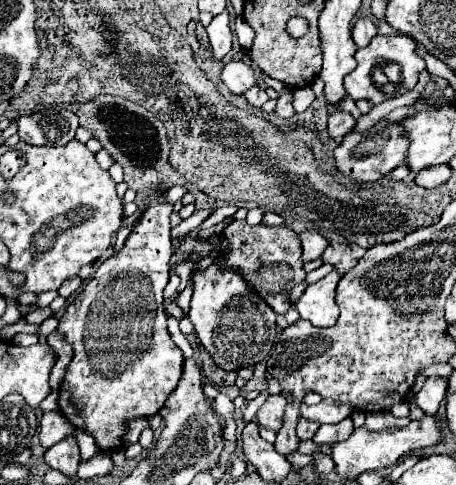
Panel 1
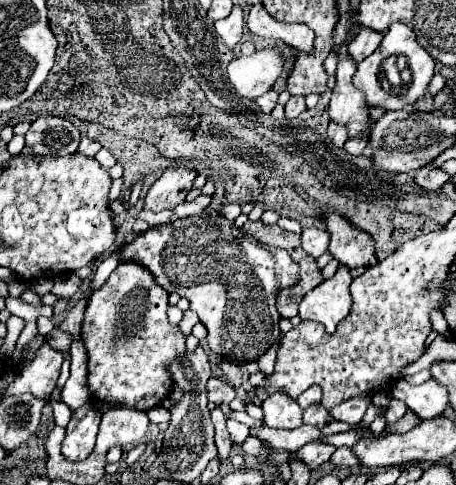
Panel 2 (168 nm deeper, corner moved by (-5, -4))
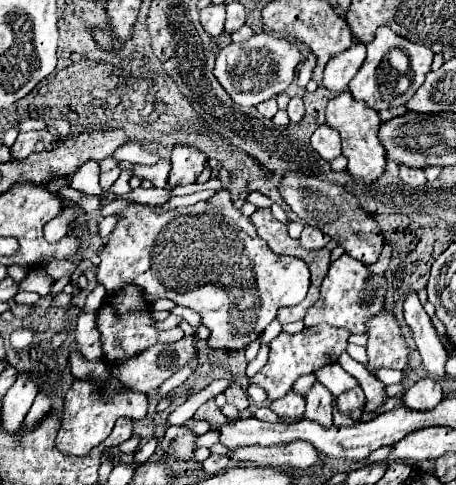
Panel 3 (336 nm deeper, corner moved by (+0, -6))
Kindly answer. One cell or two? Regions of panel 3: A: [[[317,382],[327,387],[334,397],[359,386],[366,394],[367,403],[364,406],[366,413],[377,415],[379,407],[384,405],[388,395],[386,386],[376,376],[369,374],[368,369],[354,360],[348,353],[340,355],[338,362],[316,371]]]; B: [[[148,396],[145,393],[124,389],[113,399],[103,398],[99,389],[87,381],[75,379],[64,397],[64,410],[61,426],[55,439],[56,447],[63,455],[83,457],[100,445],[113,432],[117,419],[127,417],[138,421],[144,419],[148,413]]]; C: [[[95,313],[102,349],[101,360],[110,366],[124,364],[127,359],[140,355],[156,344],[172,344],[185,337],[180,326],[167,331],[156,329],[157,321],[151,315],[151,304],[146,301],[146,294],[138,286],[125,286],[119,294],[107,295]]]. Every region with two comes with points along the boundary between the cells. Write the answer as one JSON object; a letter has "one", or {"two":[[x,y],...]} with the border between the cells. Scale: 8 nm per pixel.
{"A":{"two":[[339,362],[357,380],[359,385]]},"B":"one","C":"one"}

